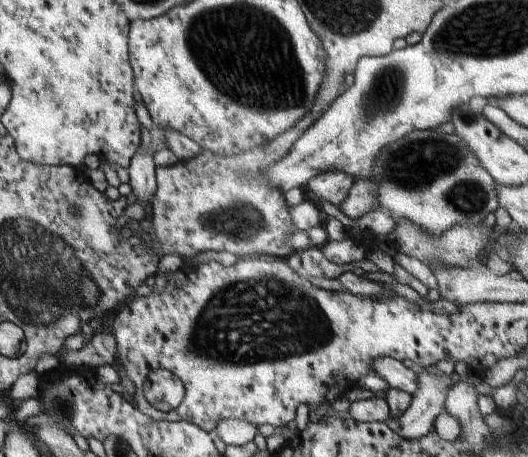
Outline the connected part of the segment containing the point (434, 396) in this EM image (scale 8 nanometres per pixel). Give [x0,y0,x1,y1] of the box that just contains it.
[399,369,451,439]

